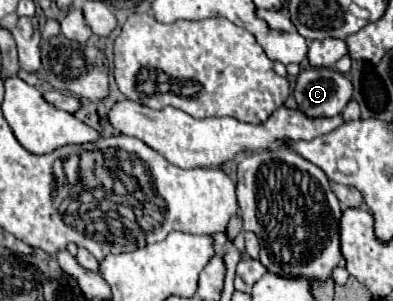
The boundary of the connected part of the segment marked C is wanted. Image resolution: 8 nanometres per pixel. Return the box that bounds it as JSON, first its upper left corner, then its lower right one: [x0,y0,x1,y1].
[293,69,353,117]

